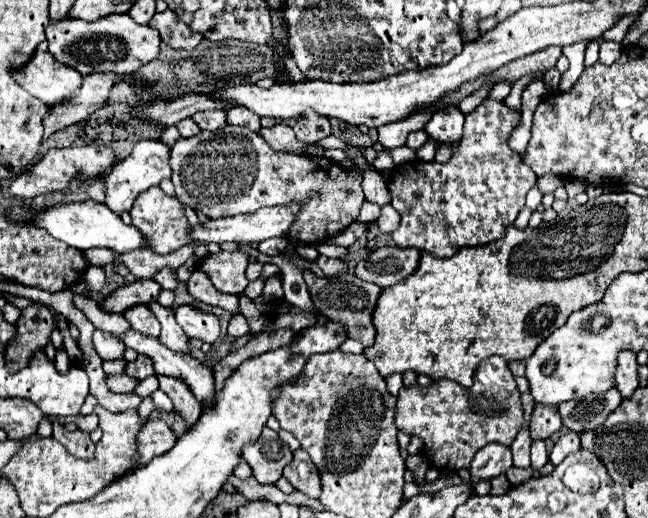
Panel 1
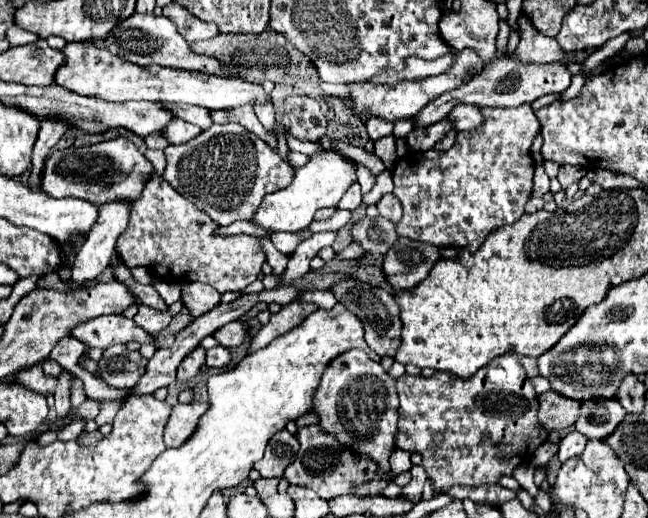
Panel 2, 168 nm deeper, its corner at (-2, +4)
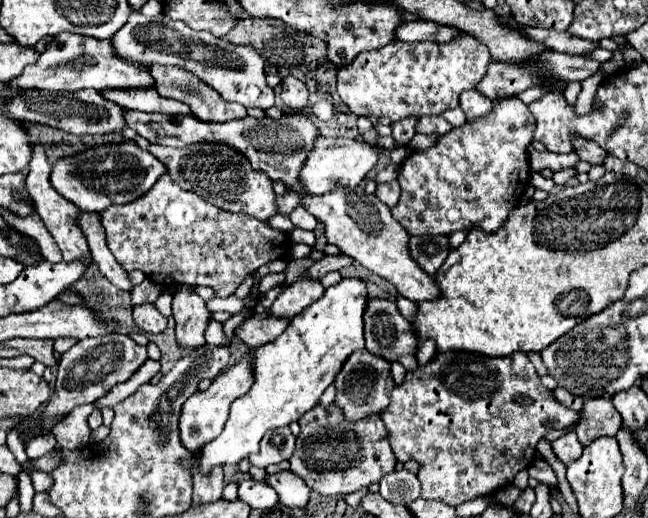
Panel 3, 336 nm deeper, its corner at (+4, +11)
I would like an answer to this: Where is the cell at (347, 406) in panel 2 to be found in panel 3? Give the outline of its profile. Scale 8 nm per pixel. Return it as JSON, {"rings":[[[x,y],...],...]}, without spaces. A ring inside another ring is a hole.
{"rings":[[[366,349],[356,351],[348,357],[342,371],[336,377],[336,405],[344,411],[348,421],[360,421],[372,413],[382,413],[390,403],[390,391],[394,387],[394,379],[390,375],[390,363],[382,357],[368,353]]]}

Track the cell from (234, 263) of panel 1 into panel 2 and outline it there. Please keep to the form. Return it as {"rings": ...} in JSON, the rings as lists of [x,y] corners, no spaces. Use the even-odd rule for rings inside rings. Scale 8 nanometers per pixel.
{"rings":[[[152,176],[132,206],[128,228],[118,238],[116,250],[128,268],[146,266],[154,276],[166,282],[182,284],[198,280],[210,284],[220,294],[244,290],[258,278],[266,256],[258,246],[258,238],[244,234],[214,238],[212,232],[216,226],[208,214],[178,194],[164,178]]]}

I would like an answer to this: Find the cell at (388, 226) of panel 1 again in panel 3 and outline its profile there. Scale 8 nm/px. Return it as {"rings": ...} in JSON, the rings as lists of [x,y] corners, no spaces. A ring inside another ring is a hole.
{"rings":[[[390,181],[390,183],[380,183],[376,189],[376,197],[386,203],[388,207],[394,207],[398,203],[400,197],[400,185],[398,181]]]}

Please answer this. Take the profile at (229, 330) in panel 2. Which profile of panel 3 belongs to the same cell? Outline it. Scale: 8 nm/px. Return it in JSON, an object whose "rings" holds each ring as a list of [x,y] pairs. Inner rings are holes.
{"rings":[[[250,317],[246,319],[238,329],[236,329],[236,335],[250,347],[260,347],[260,345],[266,345],[270,343],[272,339],[276,339],[280,333],[284,333],[288,321],[280,319],[280,317]]]}

